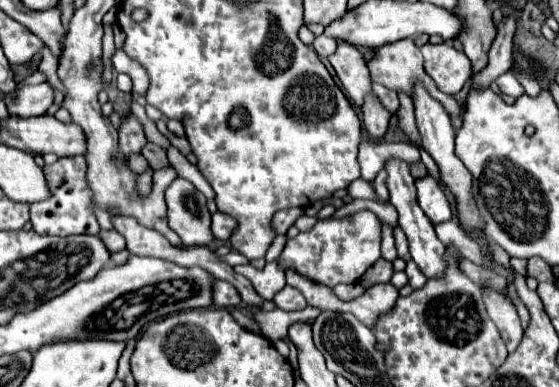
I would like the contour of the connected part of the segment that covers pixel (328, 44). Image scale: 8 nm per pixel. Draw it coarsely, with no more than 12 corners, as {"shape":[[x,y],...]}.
{"shape":[[315,37],[313,47],[319,57],[329,57],[337,43],[331,37]]}

